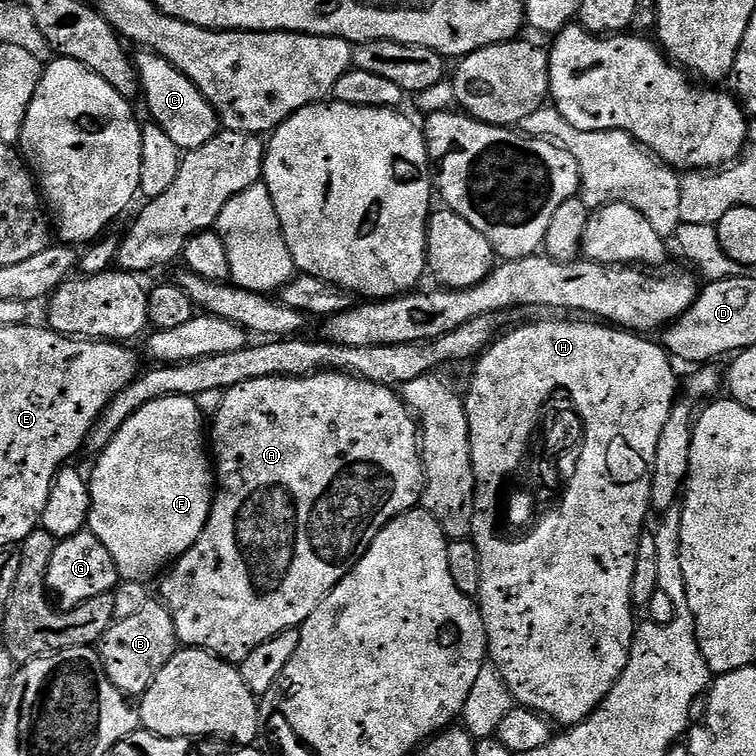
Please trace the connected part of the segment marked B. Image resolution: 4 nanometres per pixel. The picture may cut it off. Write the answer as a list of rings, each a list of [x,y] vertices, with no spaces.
[[[149,599],[138,614],[131,618],[117,620],[98,645],[100,661],[104,664],[104,672],[118,686],[118,690],[129,698],[144,695],[154,678],[162,674],[162,666],[174,658],[178,651],[178,641],[174,630],[174,618],[170,610],[159,599]]]

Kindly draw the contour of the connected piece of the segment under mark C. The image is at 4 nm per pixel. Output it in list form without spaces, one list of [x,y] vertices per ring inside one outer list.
[[[140,50],[134,56],[136,73],[140,75],[140,91],[142,101],[148,107],[151,123],[157,124],[166,135],[174,141],[174,146],[180,148],[181,153],[198,150],[198,146],[206,146],[210,138],[214,138],[221,131],[222,125],[210,102],[200,93],[198,86],[186,78],[166,58],[157,52]]]

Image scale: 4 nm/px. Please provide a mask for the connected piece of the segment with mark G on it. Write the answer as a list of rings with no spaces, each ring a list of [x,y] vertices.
[[[90,530],[59,541],[50,554],[50,562],[44,575],[46,588],[56,595],[55,603],[64,610],[82,606],[90,602],[90,598],[98,598],[98,594],[112,592],[120,583],[118,566],[114,566],[110,550],[106,550],[106,546],[102,546],[100,539]]]

